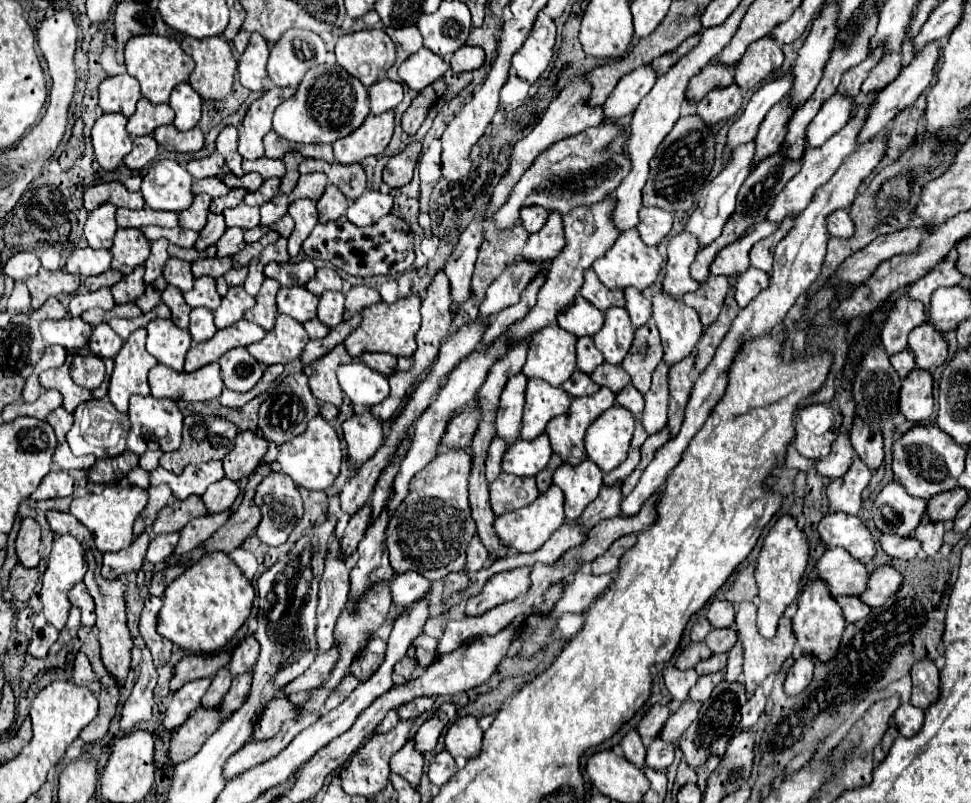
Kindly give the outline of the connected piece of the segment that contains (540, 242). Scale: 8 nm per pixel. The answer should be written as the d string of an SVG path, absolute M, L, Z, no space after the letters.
M549 212L549 218L545 226L539 232L529 234L529 240L523 248L525 260L541 262L545 258L555 258L565 248L565 232L563 232L563 220L559 212Z

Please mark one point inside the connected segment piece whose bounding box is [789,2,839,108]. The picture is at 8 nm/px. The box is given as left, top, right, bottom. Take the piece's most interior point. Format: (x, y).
(809, 66)

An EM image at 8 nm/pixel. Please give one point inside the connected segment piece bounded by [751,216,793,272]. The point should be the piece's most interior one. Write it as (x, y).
(762, 254)

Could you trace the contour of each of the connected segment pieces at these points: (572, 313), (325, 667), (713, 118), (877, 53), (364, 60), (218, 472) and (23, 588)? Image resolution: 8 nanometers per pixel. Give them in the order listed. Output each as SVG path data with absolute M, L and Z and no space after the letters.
M577 294L573 304L559 312L557 324L577 338L595 336L595 332L603 326L603 312L593 308L581 294Z
M333 648L327 652L321 652L317 656L317 660L299 678L295 678L293 682L289 682L281 688L283 694L291 696L291 694L301 694L301 692L309 692L309 690L317 688L317 684L321 684L321 680L325 680L325 676L329 676L329 672L333 670L335 658L337 658L337 652L333 652Z
M733 82L725 88L715 88L713 92L709 92L699 104L697 104L697 114L707 122L721 122L727 120L731 116L737 114L737 110L741 108L743 98L741 98L741 90L739 86Z
M875 48L861 64L849 68L849 72L845 72L845 76L843 76L841 84L839 84L839 92L845 92L845 94L849 94L849 96L853 96L853 98L859 96L859 92L861 92L859 88L861 88L865 76L867 76L869 70L877 64L877 60L881 60L883 54L885 54L885 48Z
M371 28L341 36L335 56L349 74L369 88L395 64L395 44L383 30Z
M209 460L203 464L189 464L181 474L167 472L165 468L157 466L151 470L151 486L157 484L169 484L175 498L185 500L191 494L201 496L209 484L221 480L223 474L223 464L221 460Z
M17 564L9 574L9 592L15 600L29 600L39 578L39 568L25 568Z

